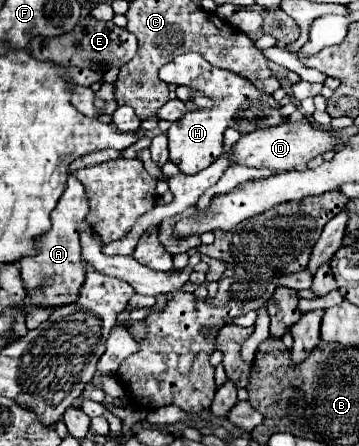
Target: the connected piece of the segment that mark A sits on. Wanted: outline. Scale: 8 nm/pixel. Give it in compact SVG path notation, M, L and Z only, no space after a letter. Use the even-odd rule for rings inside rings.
M68 175L66 191L60 197L60 203L52 211L52 229L40 237L36 237L38 253L34 257L24 257L18 261L20 273L28 293L32 295L32 305L52 307L52 305L66 305L76 301L78 291L84 283L84 265L80 261L80 243L78 243L78 227L88 215L88 203L84 195L84 185L74 175ZM48 275L48 283L44 277Z

